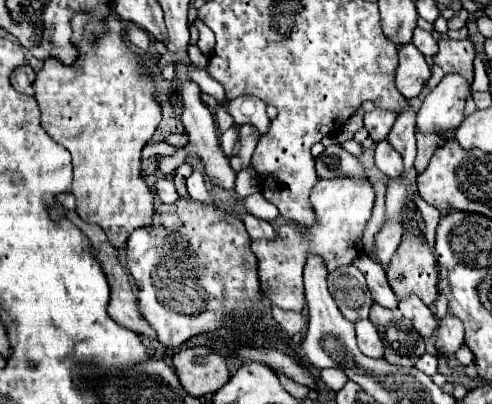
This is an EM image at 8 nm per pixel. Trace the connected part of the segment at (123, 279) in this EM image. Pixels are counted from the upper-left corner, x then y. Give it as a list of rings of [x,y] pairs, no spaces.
[[[64,210],[66,212],[66,216],[90,238],[90,242],[94,242],[94,250],[96,250],[96,254],[98,254],[98,260],[102,262],[102,268],[106,270],[106,278],[110,278],[110,306],[108,306],[108,314],[110,314],[110,318],[114,318],[118,324],[122,324],[124,328],[130,328],[132,332],[136,332],[136,334],[140,334],[140,336],[146,336],[146,338],[152,338],[152,340],[156,340],[156,332],[154,332],[154,328],[150,328],[150,324],[146,322],[146,318],[142,316],[142,312],[140,312],[140,306],[138,306],[138,298],[136,298],[136,294],[134,294],[134,290],[132,290],[132,284],[130,284],[130,278],[128,278],[128,274],[126,274],[126,270],[122,268],[122,264],[120,264],[120,260],[118,260],[118,250],[108,242],[108,238],[106,238],[106,234],[104,234],[104,230],[96,224],[90,224],[90,222],[84,222],[76,212],[68,212],[68,210]]]

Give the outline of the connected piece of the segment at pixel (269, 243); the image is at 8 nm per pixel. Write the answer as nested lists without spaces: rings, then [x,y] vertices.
[[[350,178],[318,180],[312,188],[310,204],[314,210],[312,226],[288,222],[278,226],[276,238],[252,240],[252,252],[260,262],[262,294],[272,306],[286,312],[302,312],[306,306],[302,270],[310,256],[320,256],[328,270],[336,270],[340,266],[348,266],[360,254],[358,240],[362,240],[364,228],[372,216],[374,190],[370,182],[350,182]]]

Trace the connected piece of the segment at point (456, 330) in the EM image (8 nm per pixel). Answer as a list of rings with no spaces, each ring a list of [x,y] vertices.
[[[446,314],[446,318],[440,322],[440,326],[436,330],[436,350],[438,350],[438,354],[452,358],[460,350],[462,344],[464,344],[462,324],[452,314]]]

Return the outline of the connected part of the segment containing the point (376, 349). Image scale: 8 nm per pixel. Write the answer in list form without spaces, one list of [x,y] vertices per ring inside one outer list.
[[[360,320],[354,324],[356,328],[356,340],[358,340],[358,348],[372,358],[382,358],[382,340],[380,334],[376,332],[376,328],[368,322],[368,320]]]

